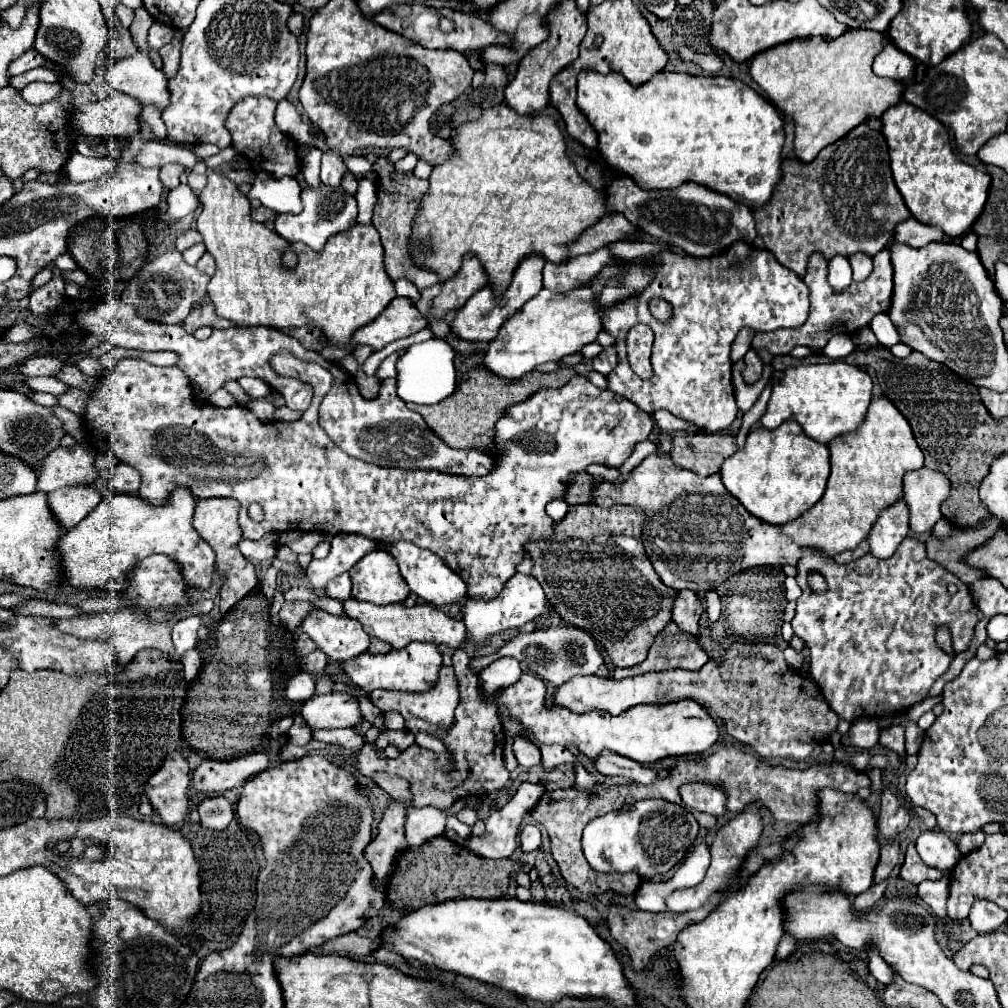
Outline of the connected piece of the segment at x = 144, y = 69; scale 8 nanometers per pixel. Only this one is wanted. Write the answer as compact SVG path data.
M138 52L122 60L106 60L106 82L128 96L134 96L144 106L154 104L160 110L168 106L170 94L162 70L156 70L148 54Z

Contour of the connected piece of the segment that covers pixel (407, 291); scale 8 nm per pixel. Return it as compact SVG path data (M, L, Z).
M396 280L394 282L394 288L396 288L396 292L398 292L398 296L404 296L404 298L408 298L410 302L418 302L420 300L420 290L416 288L416 286L412 286L412 282L408 282L408 280Z

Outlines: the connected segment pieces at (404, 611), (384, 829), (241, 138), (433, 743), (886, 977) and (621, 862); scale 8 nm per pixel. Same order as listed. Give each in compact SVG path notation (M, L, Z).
M348 598L342 602L344 614L348 618L358 620L366 634L370 638L378 638L388 642L394 650L400 650L408 646L410 642L434 642L434 644L446 644L448 648L456 650L464 640L466 640L466 628L460 620L450 618L446 612L442 612L438 606L432 604L414 604L414 606L404 606L404 604L388 604L388 606L378 606L370 602L362 602L356 598Z
M390 804L378 826L378 836L366 848L366 858L378 880L384 880L392 872L400 850L408 848L404 840L404 814L406 808L402 804Z
M248 96L236 102L236 106L232 106L226 118L228 132L232 134L232 146L236 148L238 154L246 156L252 162L252 168L256 172L264 170L270 172L274 178L294 176L298 172L298 154L296 154L298 144L278 130L274 122L274 110L276 110L276 102L264 96Z
M418 732L416 736L416 746L420 746L420 748L428 748L428 750L434 750L438 744L442 744L436 736L432 736L432 734L426 734L426 732Z
M870 954L868 964L870 964L870 972L872 972L872 976L874 976L880 984L890 986L890 984L894 982L894 978L892 978L892 970L888 968L888 964L886 964L878 954Z
M636 800L616 812L594 818L582 834L582 850L598 872L636 872L664 876L684 860L698 836L698 822L686 806L666 800Z

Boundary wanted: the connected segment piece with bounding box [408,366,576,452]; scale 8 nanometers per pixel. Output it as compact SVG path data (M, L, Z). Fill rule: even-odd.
M474 366L464 374L464 382L460 388L446 400L434 404L434 406L416 406L408 404L412 410L420 412L426 420L426 424L452 448L482 448L486 452L494 450L494 426L500 420L506 410L522 400L528 400L536 390L542 388L560 388L564 386L564 374L566 382L576 376L576 370L570 366L560 366L558 370L550 374L542 374L532 370L532 374L524 374L524 378L518 378L516 382L508 382L508 378L496 378L496 374L488 374L484 366Z

